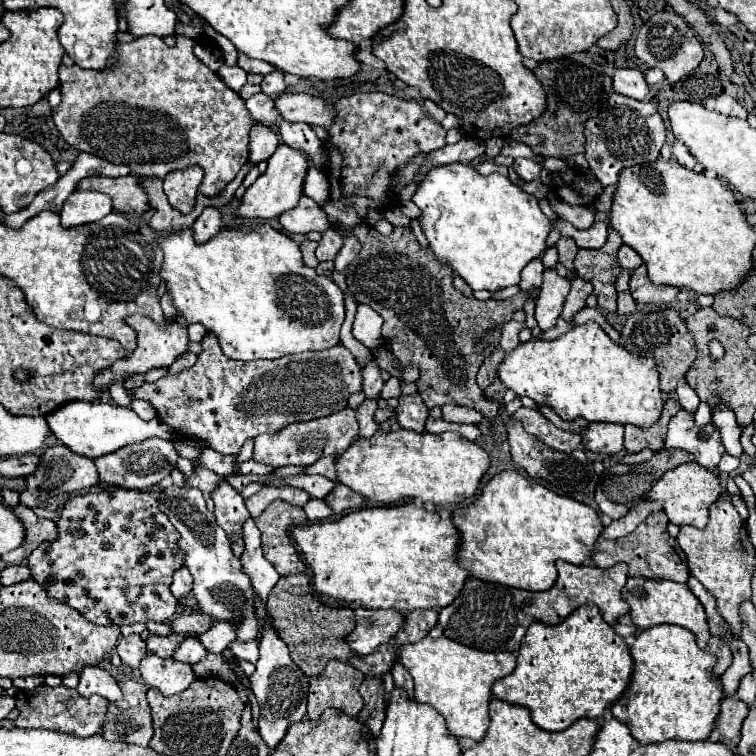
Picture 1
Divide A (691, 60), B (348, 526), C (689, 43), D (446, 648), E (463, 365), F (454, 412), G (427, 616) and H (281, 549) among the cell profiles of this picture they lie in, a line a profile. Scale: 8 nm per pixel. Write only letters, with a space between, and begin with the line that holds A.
A C
B
D
E
F
G
H

